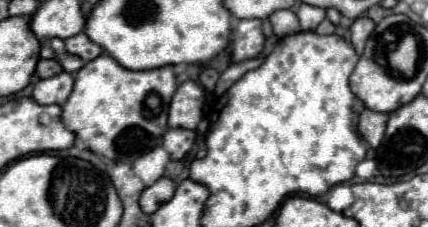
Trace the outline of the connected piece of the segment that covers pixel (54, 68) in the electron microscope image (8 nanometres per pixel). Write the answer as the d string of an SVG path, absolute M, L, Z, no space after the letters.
M39 60L37 62L37 66L35 66L35 74L39 76L39 78L51 78L51 76L55 76L55 74L59 74L63 68L59 66L59 62L57 60Z

